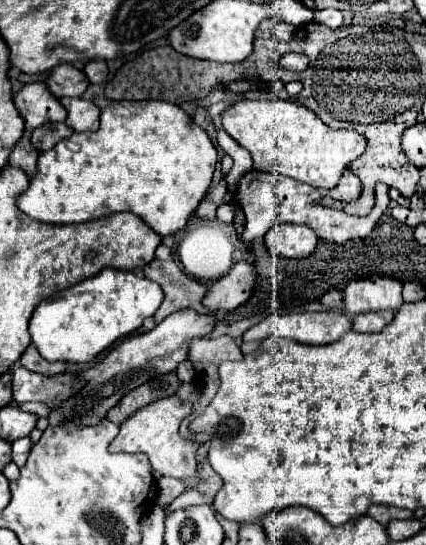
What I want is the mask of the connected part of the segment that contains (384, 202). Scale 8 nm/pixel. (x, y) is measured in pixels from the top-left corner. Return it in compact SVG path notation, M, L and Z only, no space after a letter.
M258 170L246 172L242 176L240 188L238 188L238 202L246 214L246 226L244 226L244 234L242 234L244 242L252 242L254 238L262 238L276 224L294 222L294 224L310 226L320 240L344 244L354 238L366 238L374 230L376 222L380 220L380 216L386 212L386 208L390 204L390 194L388 194L386 184L376 186L376 204L374 204L372 212L364 218L350 216L350 214L336 210L336 208L320 206L318 198L322 198L322 194L316 192L316 188L312 188L304 182L298 182L294 178L288 178L282 174L272 174L272 172L258 172Z

